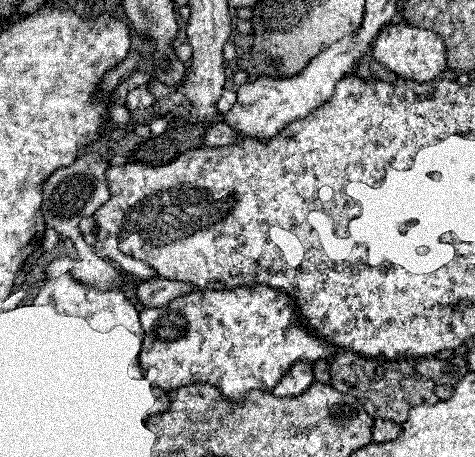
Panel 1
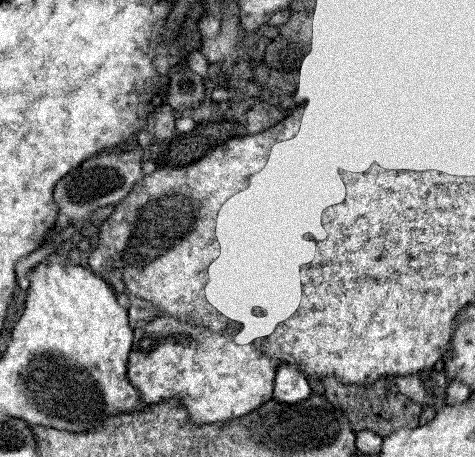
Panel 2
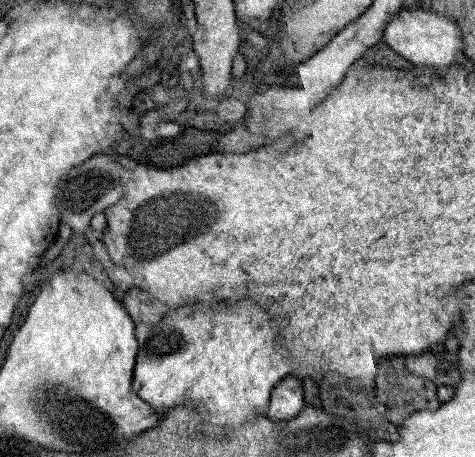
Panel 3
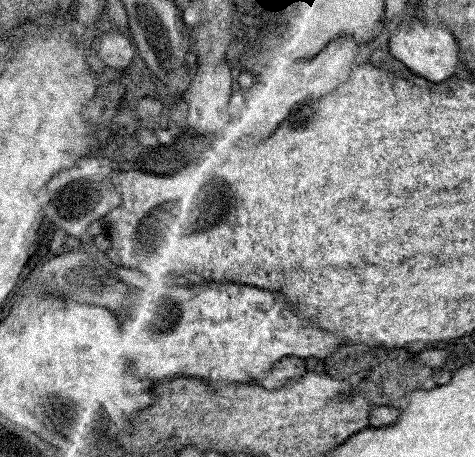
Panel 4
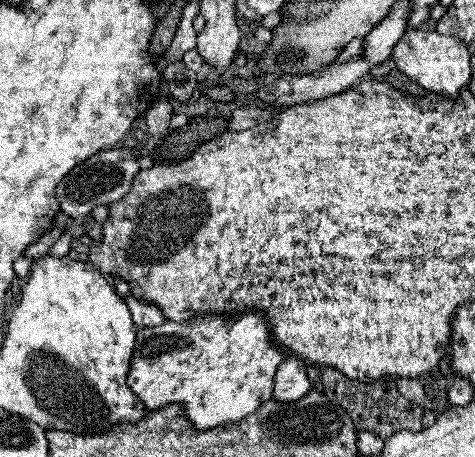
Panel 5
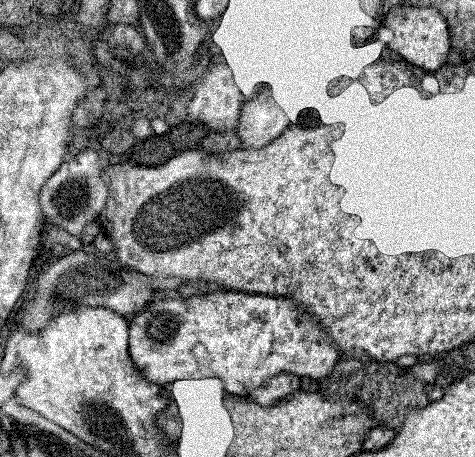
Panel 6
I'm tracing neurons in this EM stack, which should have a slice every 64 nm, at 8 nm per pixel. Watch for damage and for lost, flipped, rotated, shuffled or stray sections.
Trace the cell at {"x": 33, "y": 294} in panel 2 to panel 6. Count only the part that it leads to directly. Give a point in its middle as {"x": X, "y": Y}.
{"x": 81, "y": 375}

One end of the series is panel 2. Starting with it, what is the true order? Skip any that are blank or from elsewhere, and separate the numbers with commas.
2, 5, 3, 1, 4, 6

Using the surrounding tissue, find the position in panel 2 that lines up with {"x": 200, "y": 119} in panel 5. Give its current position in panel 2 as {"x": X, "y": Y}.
{"x": 206, "y": 123}

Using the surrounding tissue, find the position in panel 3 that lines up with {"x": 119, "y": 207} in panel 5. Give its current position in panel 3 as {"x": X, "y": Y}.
{"x": 116, "y": 211}

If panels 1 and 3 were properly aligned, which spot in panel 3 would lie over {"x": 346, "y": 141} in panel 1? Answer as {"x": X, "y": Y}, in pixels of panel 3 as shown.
{"x": 337, "y": 144}

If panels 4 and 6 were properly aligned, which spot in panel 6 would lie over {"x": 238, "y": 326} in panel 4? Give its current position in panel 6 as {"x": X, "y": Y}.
{"x": 238, "y": 337}

